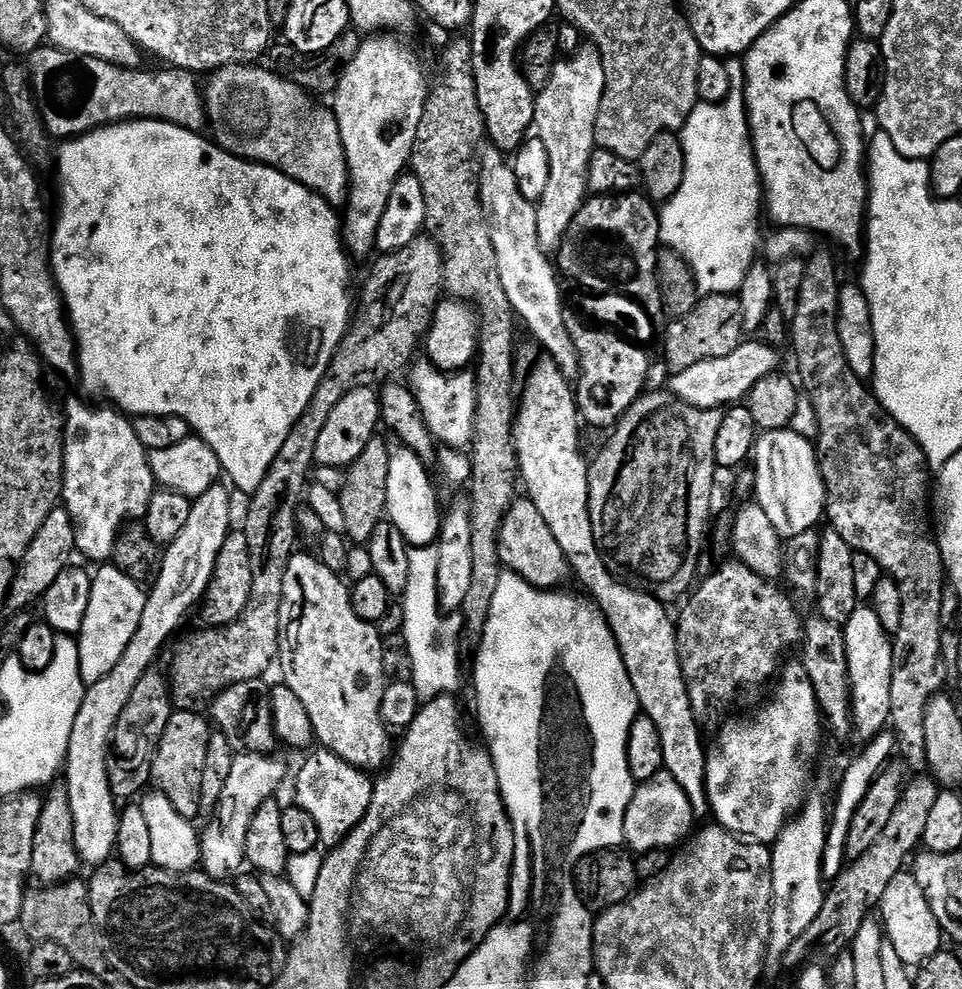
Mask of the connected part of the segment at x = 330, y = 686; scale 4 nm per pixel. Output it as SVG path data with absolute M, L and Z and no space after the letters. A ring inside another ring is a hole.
M303 550L297 551L291 558L288 559L288 569L284 571L284 590L285 593L290 594L296 600L300 600L300 613L293 618L292 621L287 621L286 624L286 652L292 655L292 679L290 679L290 684L295 688L298 698L305 703L306 710L309 711L309 716L313 722L313 730L315 732L315 739L323 745L325 749L334 754L338 754L344 760L355 765L356 768L361 770L373 770L372 768L377 768L377 770L383 769L385 765L393 759L394 756L394 740L388 737L390 733L390 728L388 724L384 721L383 710L383 698L386 691L386 683L384 684L384 640L380 637L380 632L375 623L370 620L364 620L356 612L355 605L352 604L352 593L350 591L349 585L344 585L342 581L341 573L334 569L331 569L329 565L323 563L319 555L312 554L312 556L307 556Z

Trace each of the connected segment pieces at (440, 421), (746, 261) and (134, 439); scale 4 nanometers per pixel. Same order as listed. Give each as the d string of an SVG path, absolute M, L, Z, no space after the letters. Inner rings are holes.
M427 358L421 360L421 364L416 362L411 365L410 387L416 395L426 426L439 443L441 440L441 445L457 450L467 449L476 435L477 377L473 373L471 376L468 370L445 370L436 367Z
M734 90L720 104L697 103L696 108L685 122L679 133L680 141L684 143L684 157L686 158L686 174L679 190L672 195L663 205L664 208L658 212L658 223L660 226L660 239L665 245L672 247L674 251L681 252L683 263L692 269L695 285L701 288L701 293L714 295L730 295L739 293L742 282L746 282L748 272L752 265L757 263L756 251L760 248L760 212L762 216L762 205L766 200L766 191L760 175L760 166L756 163L756 149L752 146L752 125L748 122L748 105L743 91Z
M68 400L62 404L64 413L64 495L62 497L63 507L68 509L69 514L76 527L76 549L75 551L81 556L84 555L88 560L104 560L100 562L108 562L112 560L112 551L116 549L116 540L120 537L122 529L129 522L139 521L141 518L147 517L148 507L150 506L150 498L157 490L156 475L152 472L152 461L150 459L149 449L144 447L142 441L136 433L136 425L123 411L117 410L115 407L108 408L91 408L88 404L83 404L80 400Z

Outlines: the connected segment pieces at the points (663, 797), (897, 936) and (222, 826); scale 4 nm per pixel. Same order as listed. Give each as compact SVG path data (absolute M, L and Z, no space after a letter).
M661 774L655 776L653 780L643 781L643 783L637 787L634 798L630 802L630 806L627 810L626 826L624 827L624 838L627 847L631 849L633 853L643 854L653 852L659 848L672 850L675 849L675 844L681 843L680 845L683 845L694 832L692 823L695 822L696 816L692 811L694 811L694 805L691 798L689 798L686 790L679 785L672 775Z
M915 871L899 872L886 886L886 894L878 905L880 914L884 914L883 925L886 927L890 944L906 966L919 966L931 958L935 952L941 951L940 936L942 929L940 922L924 893Z
M241 751L235 757L230 778L225 782L220 805L215 809L216 817L208 829L203 829L200 864L203 871L216 880L231 881L245 867L247 835L250 834L250 822L254 822L254 814L258 814L258 806L262 802L273 799L277 795L280 783L288 776L288 768L276 757L267 752Z

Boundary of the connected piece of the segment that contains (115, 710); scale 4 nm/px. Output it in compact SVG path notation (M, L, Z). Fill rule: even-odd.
M217 482L213 488L206 490L206 494L193 499L190 522L186 522L182 534L178 534L178 538L174 538L174 542L163 549L164 561L151 585L153 588L152 592L150 588L147 595L148 602L142 614L142 622L138 624L130 646L124 648L122 658L118 658L118 666L114 666L114 670L110 670L106 678L95 679L87 687L79 715L74 722L64 767L64 780L75 820L75 844L81 861L87 865L107 863L113 857L118 842L120 810L110 784L108 744L114 738L121 715L130 702L139 679L156 664L154 662L159 658L164 643L179 630L188 611L199 600L201 603L207 597L218 554L222 554L222 542L226 542L228 533L233 531L233 489L225 484Z

